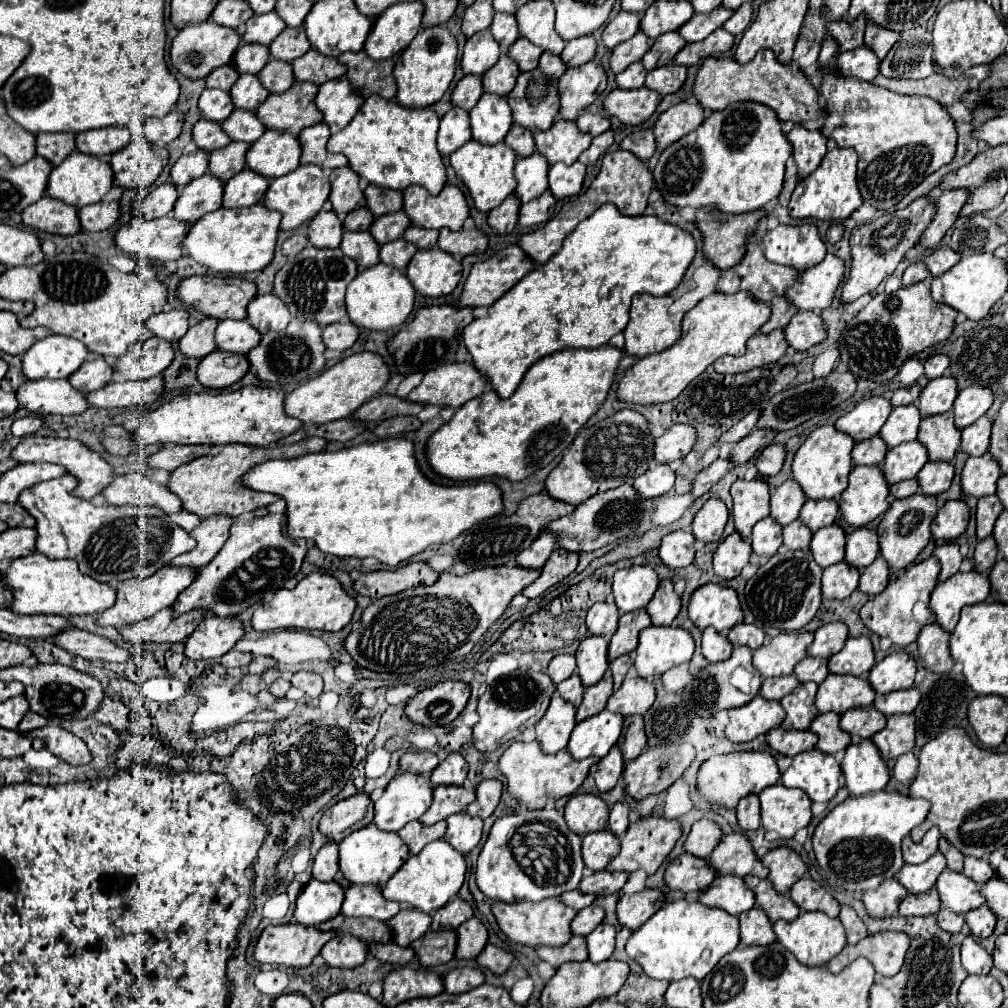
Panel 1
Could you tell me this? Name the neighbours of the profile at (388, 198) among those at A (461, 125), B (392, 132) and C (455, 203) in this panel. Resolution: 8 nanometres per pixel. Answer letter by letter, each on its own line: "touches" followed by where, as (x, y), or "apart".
A: apart
B: touches (384, 187)
C: touches (402, 199)

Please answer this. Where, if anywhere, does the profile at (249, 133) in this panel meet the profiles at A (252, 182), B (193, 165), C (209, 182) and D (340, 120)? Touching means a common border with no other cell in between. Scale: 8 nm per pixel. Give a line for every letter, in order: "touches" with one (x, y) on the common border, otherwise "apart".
A: apart
B: apart
C: apart
D: apart

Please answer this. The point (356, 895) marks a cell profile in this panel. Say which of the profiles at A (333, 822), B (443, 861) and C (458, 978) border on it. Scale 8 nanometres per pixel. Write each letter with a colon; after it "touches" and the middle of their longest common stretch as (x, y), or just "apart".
A: apart
B: touches (389, 899)
C: apart

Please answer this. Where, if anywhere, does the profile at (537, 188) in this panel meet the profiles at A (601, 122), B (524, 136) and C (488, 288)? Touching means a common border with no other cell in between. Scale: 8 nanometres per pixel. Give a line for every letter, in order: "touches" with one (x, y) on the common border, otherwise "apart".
A: apart
B: touches (527, 156)
C: apart

